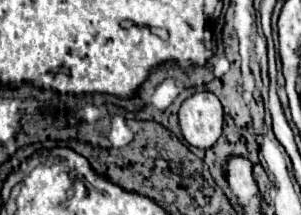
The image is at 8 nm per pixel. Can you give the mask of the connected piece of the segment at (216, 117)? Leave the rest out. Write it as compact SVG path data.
M210 91L194 93L184 99L178 111L180 131L184 139L196 147L208 147L222 135L222 119L222 105Z

